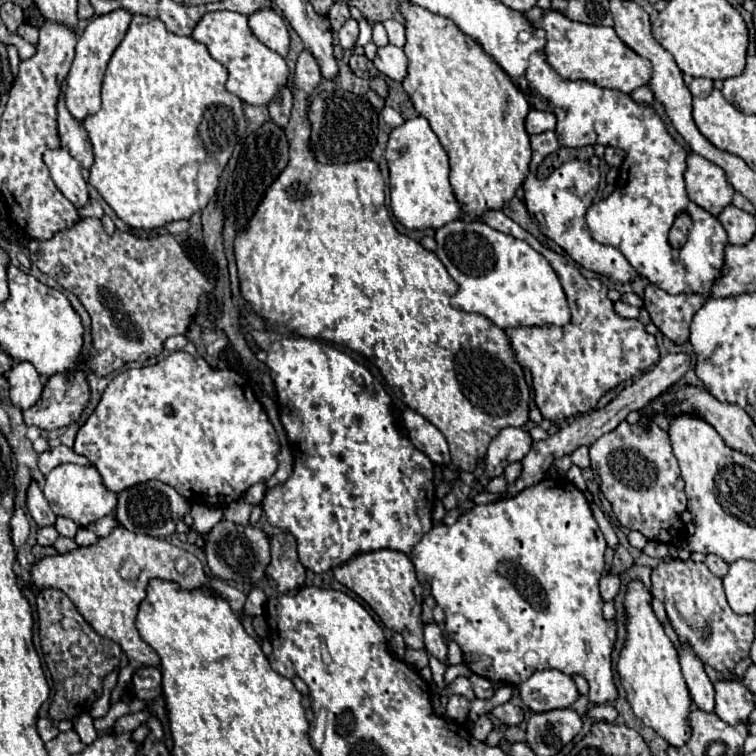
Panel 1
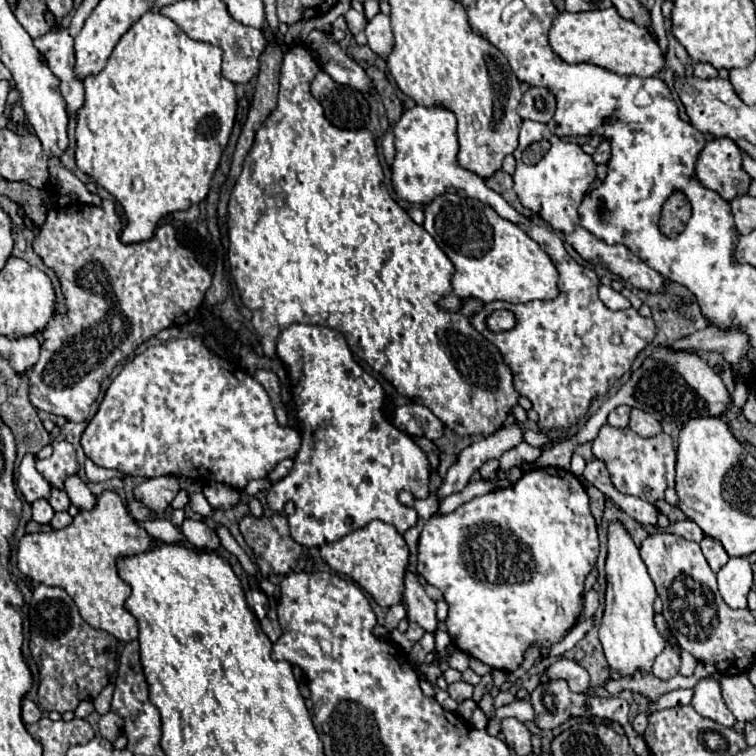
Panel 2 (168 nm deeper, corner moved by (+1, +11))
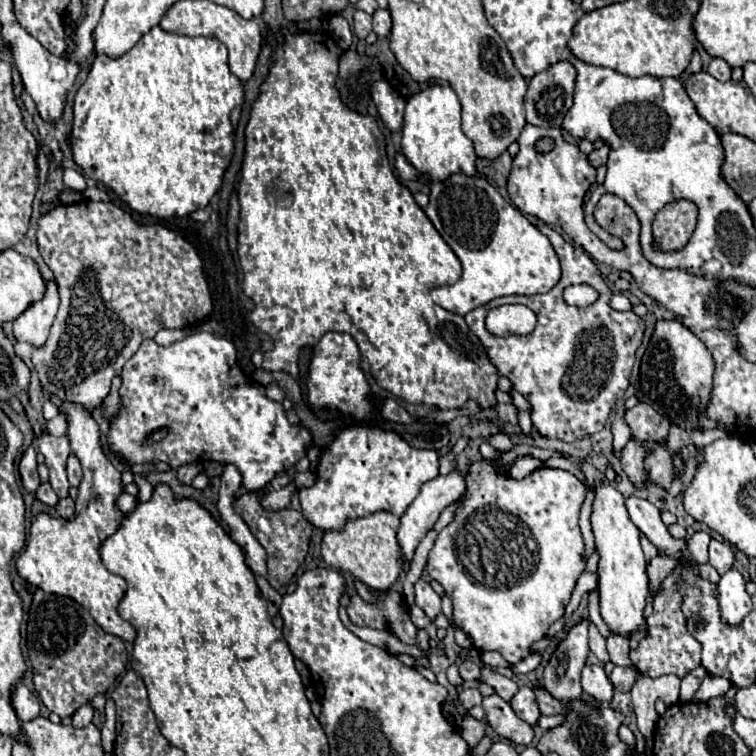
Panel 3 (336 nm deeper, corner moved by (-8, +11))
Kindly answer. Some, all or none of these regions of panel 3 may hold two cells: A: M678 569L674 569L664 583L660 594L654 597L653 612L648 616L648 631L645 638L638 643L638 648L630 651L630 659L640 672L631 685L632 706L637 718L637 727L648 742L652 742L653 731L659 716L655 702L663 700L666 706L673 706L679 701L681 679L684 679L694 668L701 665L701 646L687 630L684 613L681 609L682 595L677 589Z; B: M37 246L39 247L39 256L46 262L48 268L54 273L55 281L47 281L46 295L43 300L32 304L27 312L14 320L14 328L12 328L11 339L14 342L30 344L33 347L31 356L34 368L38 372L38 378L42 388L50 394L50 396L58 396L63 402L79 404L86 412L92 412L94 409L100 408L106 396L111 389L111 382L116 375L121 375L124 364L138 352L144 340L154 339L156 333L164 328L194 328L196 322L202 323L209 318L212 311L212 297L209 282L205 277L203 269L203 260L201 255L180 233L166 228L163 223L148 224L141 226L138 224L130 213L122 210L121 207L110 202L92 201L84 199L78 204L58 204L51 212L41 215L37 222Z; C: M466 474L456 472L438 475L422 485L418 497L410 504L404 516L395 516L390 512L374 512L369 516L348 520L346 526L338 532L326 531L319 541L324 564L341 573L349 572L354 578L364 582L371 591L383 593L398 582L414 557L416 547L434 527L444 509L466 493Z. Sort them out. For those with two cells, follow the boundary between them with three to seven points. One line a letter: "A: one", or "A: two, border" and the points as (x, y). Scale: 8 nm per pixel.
A: two, border (640, 673), (645, 673), (651, 677), (671, 673), (680, 679)
B: two, border (55, 281), (58, 294), (57, 311), (49, 327), (44, 345), (33, 348)
C: two, border (400, 517), (396, 535), (397, 541), (401, 548), (402, 557), (408, 563)

